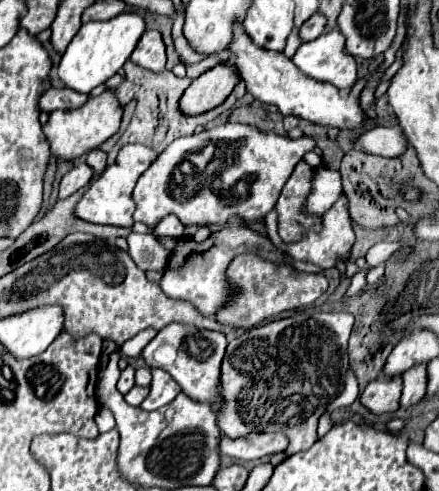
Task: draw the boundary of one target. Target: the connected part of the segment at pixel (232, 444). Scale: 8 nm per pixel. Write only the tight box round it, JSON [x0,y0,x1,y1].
[219,433,289,461]

